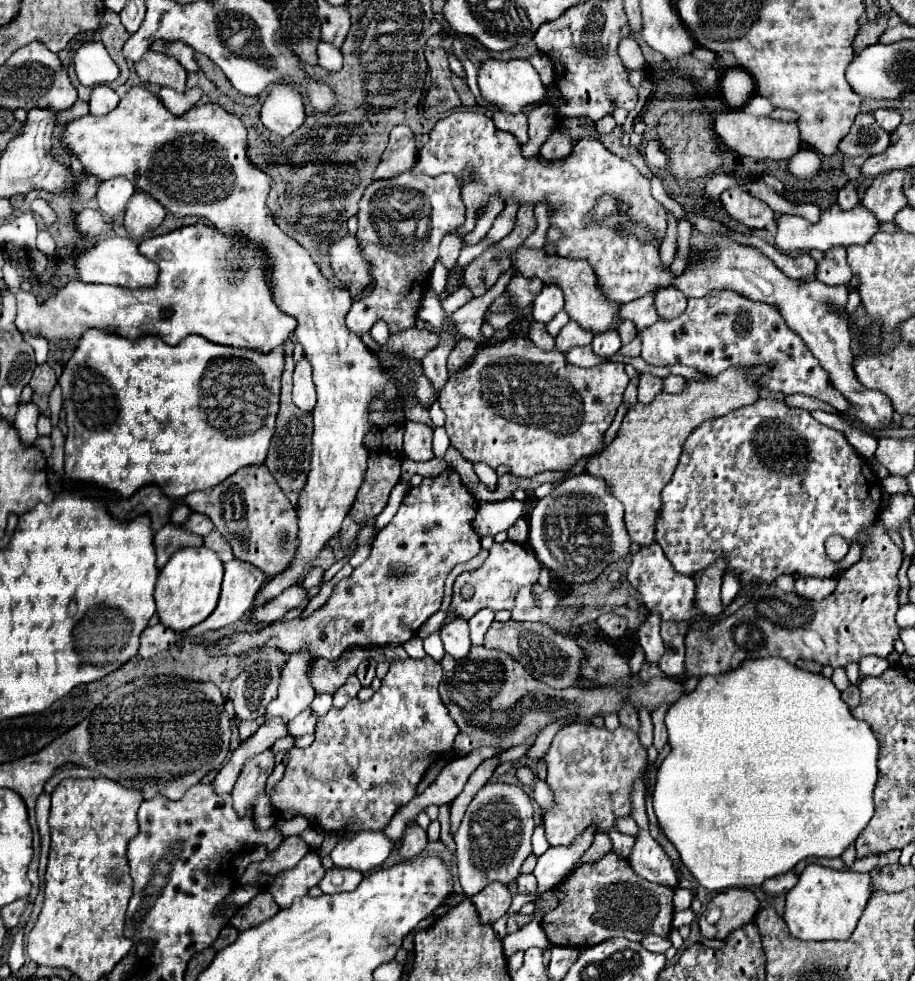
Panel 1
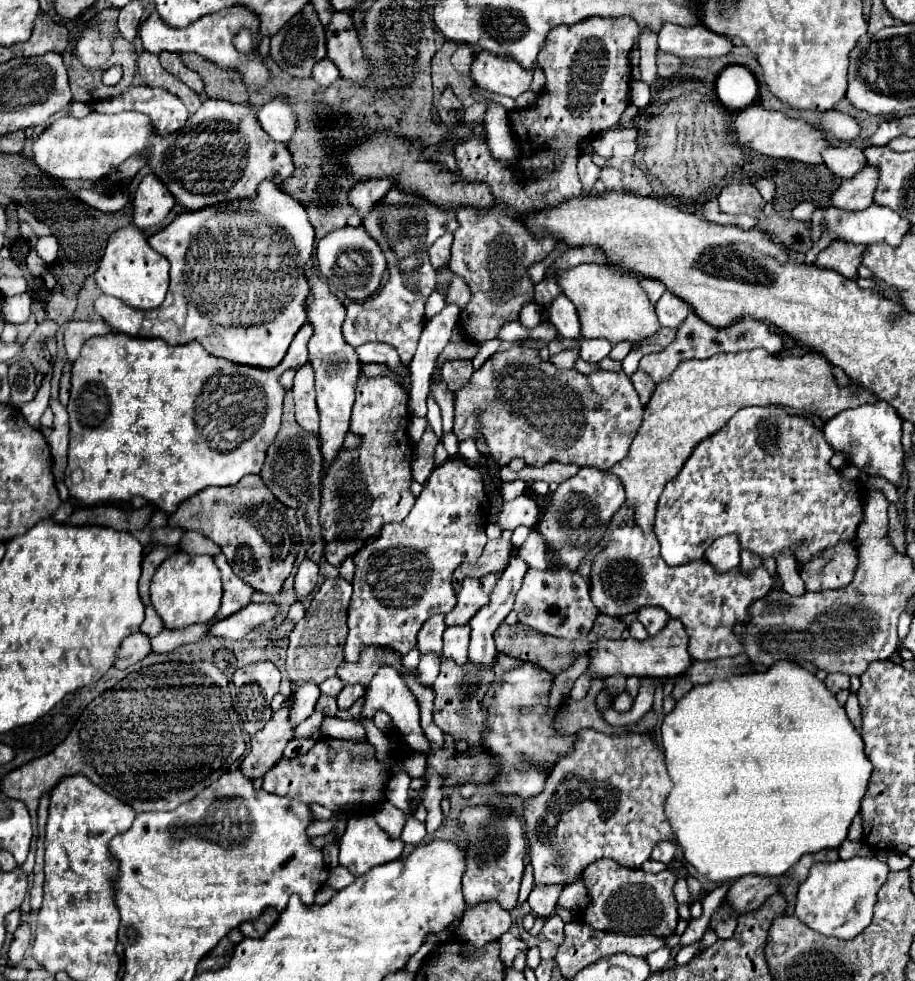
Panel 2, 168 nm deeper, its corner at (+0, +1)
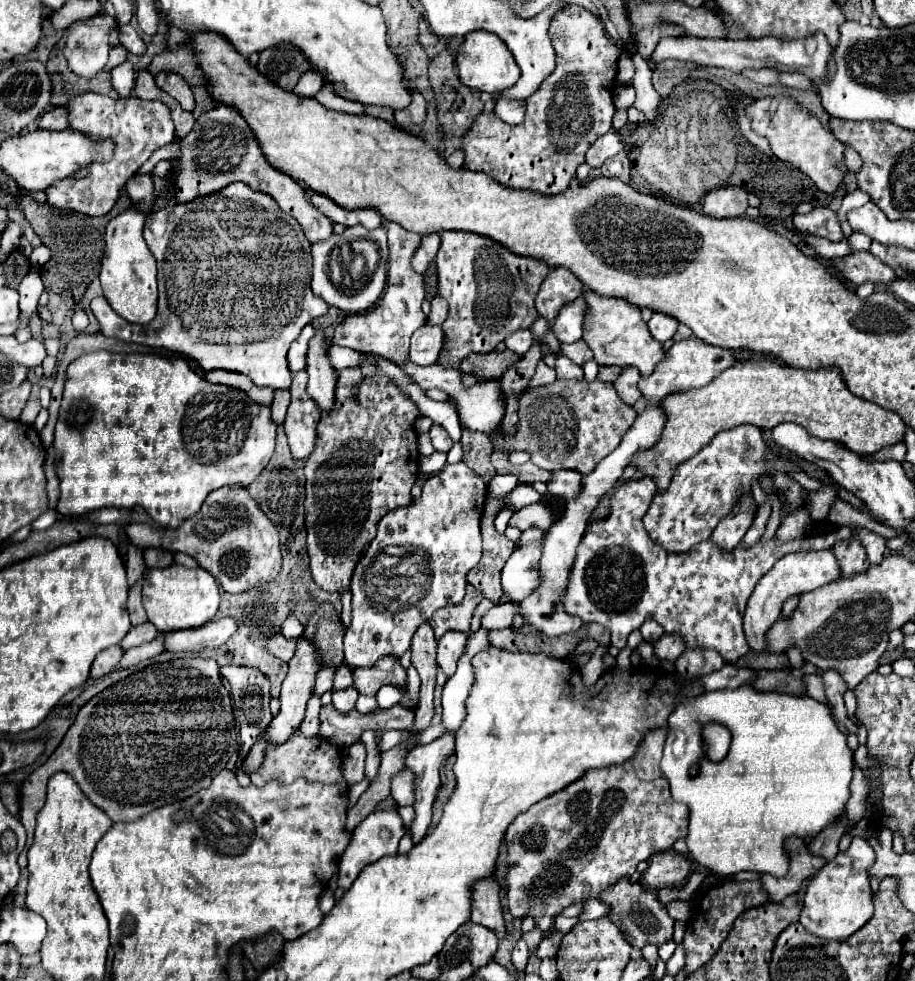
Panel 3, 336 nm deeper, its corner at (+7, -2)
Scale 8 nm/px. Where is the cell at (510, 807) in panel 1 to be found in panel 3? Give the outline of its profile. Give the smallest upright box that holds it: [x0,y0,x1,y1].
[471,879,507,939]

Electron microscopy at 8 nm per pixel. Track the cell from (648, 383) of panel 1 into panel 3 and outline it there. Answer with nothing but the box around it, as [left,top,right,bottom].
[613,367,641,405]

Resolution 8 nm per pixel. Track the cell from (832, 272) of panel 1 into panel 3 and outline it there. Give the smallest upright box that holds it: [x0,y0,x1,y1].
[839,251,895,285]

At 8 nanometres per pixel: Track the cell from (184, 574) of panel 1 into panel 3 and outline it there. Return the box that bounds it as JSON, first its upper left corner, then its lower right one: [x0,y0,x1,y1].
[143,565,219,633]

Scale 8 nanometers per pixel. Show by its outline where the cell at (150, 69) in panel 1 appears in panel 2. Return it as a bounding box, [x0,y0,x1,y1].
[138,52,200,114]

